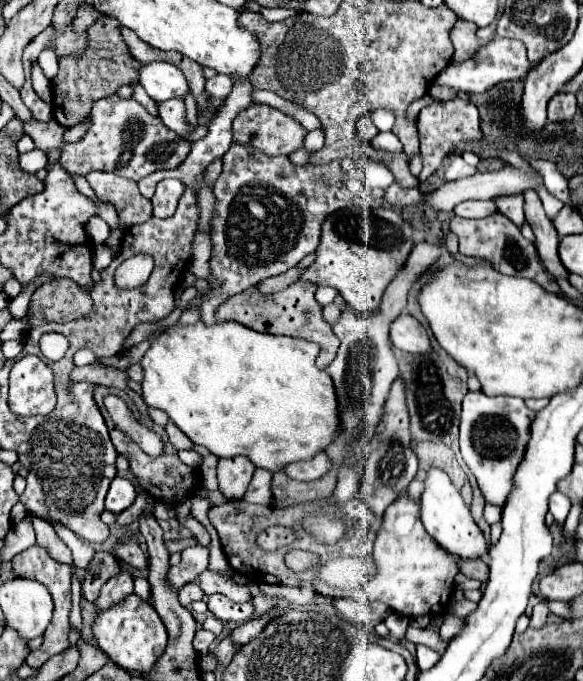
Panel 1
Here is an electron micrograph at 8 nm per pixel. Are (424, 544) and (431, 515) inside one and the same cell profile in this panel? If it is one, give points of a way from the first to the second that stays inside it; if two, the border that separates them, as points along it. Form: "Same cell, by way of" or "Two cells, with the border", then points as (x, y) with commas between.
Two cells, with the border (420, 501), (421, 522), (427, 534), (433, 537), (446, 551), (449, 551), (458, 558)

